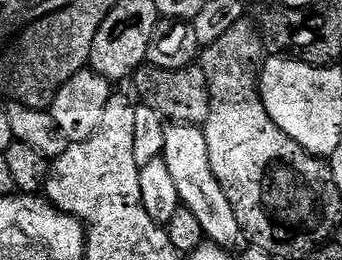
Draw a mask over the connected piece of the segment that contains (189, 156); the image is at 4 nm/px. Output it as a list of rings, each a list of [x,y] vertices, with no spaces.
[[[172,124],[163,133],[164,163],[170,170],[170,176],[174,178],[181,203],[192,210],[194,216],[198,216],[205,237],[216,244],[229,244],[228,242],[234,241],[235,238],[239,239],[241,237],[240,225],[234,216],[232,205],[228,203],[228,198],[224,195],[224,187],[213,179],[212,169],[208,166],[208,149],[203,129],[199,125]]]

